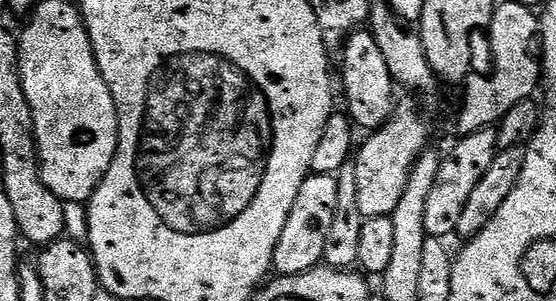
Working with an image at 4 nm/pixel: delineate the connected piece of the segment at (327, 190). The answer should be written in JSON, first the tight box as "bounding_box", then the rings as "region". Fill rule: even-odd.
{"bounding_box":[271,174,337,275],"region":[[[308,174],[301,184],[301,192],[297,192],[297,200],[293,200],[289,220],[285,220],[285,228],[281,228],[281,240],[277,240],[277,248],[273,252],[271,264],[276,275],[303,274],[306,270],[314,270],[323,262],[325,236],[329,236],[329,228],[333,228],[336,212],[337,177]]]}

